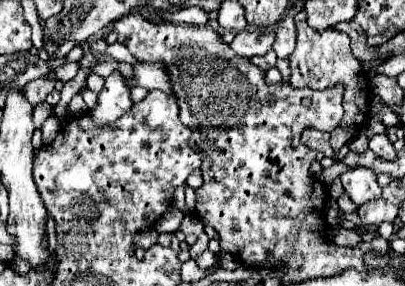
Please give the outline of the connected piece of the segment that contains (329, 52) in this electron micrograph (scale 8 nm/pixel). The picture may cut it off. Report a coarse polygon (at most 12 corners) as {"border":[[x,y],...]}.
{"border":[[298,22],[290,86],[344,84],[338,152],[364,128],[368,74],[348,34]]}

